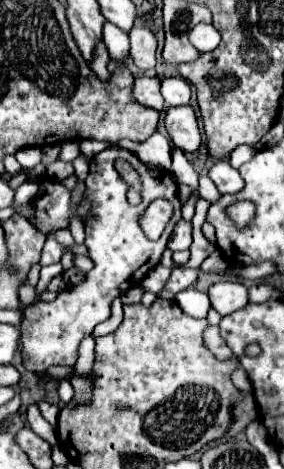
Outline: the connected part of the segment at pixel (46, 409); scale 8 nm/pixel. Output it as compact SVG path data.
M44 401L38 402L37 406L40 409L42 416L50 423L50 425L53 427L57 426L57 416L59 416L60 412L58 406Z

